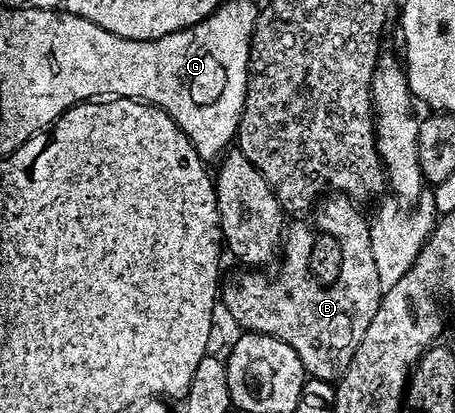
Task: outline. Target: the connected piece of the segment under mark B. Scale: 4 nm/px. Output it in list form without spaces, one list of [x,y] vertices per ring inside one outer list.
[[[330,194],[325,198],[319,199],[316,207],[313,209],[312,217],[314,216],[314,224],[323,232],[324,235],[330,236],[330,260],[334,263],[334,277],[331,278],[327,284],[321,284],[318,281],[318,276],[314,273],[314,232],[306,224],[289,225],[288,231],[284,236],[284,243],[281,247],[280,263],[282,265],[278,268],[278,273],[275,274],[274,280],[270,276],[265,276],[265,271],[262,270],[242,270],[238,272],[230,281],[223,283],[220,288],[220,304],[221,307],[226,307],[225,315],[232,319],[242,332],[259,332],[262,336],[274,336],[277,340],[288,342],[288,346],[292,346],[292,350],[296,350],[296,354],[300,358],[300,362],[306,367],[307,377],[315,380],[328,380],[331,382],[337,381],[348,370],[348,366],[354,361],[356,354],[356,346],[360,346],[360,338],[364,338],[364,330],[368,330],[368,326],[372,323],[372,317],[376,314],[376,310],[382,301],[383,289],[380,284],[380,277],[376,274],[376,261],[372,258],[372,242],[369,241],[370,225],[367,217],[362,217],[362,212],[358,208],[359,205],[355,203],[349,196],[341,194]]]

